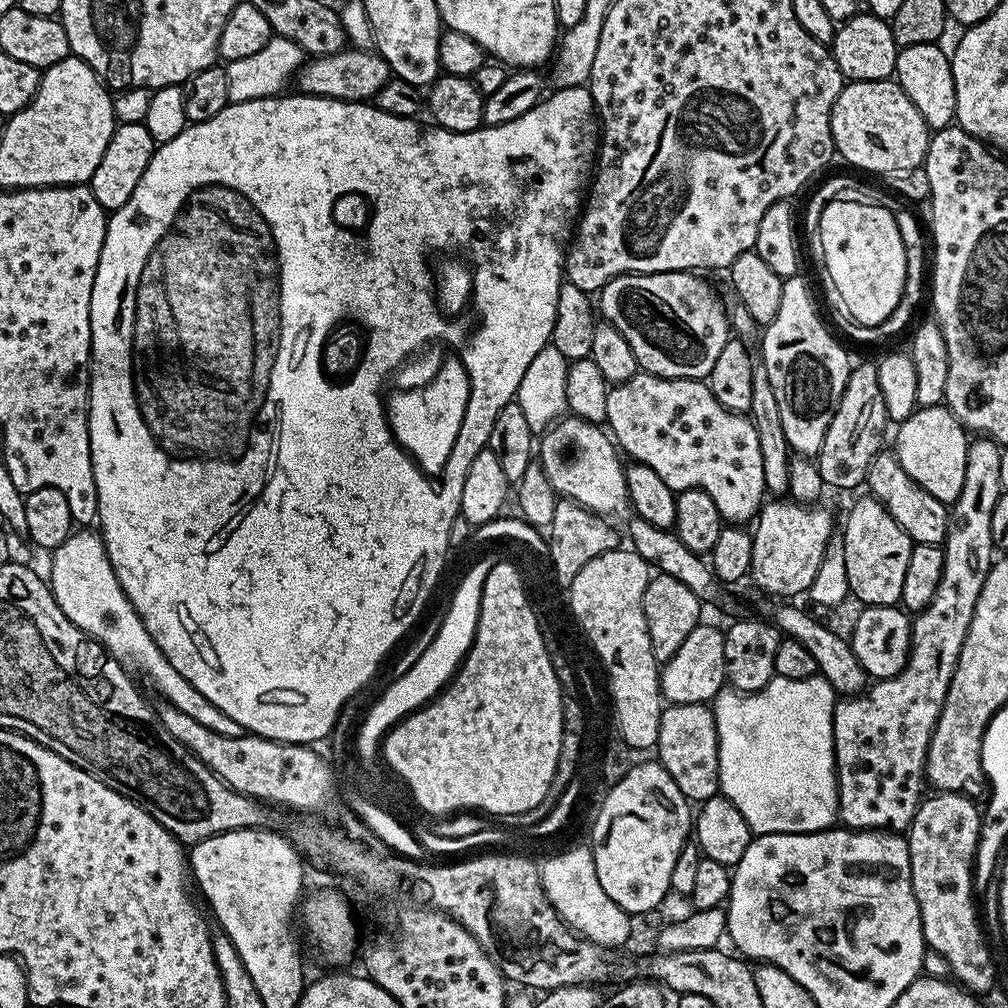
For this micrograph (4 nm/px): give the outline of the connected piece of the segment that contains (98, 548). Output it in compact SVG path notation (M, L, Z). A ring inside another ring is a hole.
M73 531L72 535L66 538L66 542L62 542L62 546L58 546L51 553L51 556L52 580L50 576L50 587L56 596L62 614L66 614L66 618L70 618L70 622L74 622L74 626L78 626L83 632L87 632L92 639L99 640L113 656L127 662L133 669L135 669L134 667L140 668L141 674L148 676L149 682L164 695L163 699L167 703L173 704L178 710L182 710L182 714L190 714L190 718L194 718L194 722L202 722L202 726L210 726L210 730L218 730L218 734L245 735L244 728L238 726L238 722L234 722L234 718L222 714L222 710L218 710L205 696L198 694L198 690L194 690L194 686L190 686L190 682L186 682L186 678L182 678L182 674L178 674L178 670L174 670L174 666L170 666L170 662L164 657L162 650L158 650L154 638L148 633L142 618L126 598L126 594L110 566L110 558L106 554L106 546L99 531Z

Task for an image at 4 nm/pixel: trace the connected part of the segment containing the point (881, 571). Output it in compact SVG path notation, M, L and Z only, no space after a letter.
M871 498L860 500L848 512L848 521L842 525L845 538L846 578L849 593L867 605L899 605L906 566L910 566L912 539L890 518L890 514Z

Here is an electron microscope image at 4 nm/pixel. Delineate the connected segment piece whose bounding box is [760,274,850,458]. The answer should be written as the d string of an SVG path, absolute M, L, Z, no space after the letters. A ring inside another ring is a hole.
M797 274L785 279L778 314L774 322L763 329L760 352L764 355L762 366L770 378L770 386L774 386L774 398L778 398L782 430L789 449L797 456L816 458L822 450L826 430L838 410L842 390L848 381L850 363L847 350L820 321L812 292L802 277Z

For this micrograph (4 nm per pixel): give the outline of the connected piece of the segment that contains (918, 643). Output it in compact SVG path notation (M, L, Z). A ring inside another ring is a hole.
M987 438L973 439L968 445L962 494L958 494L948 513L942 578L934 598L911 617L912 641L905 668L894 677L869 683L865 691L855 696L836 701L836 793L840 799L838 820L845 828L904 834L920 809L926 789L930 738L942 714L982 582L986 582L986 574L992 568L990 517L1002 491L1001 451L1001 445Z

